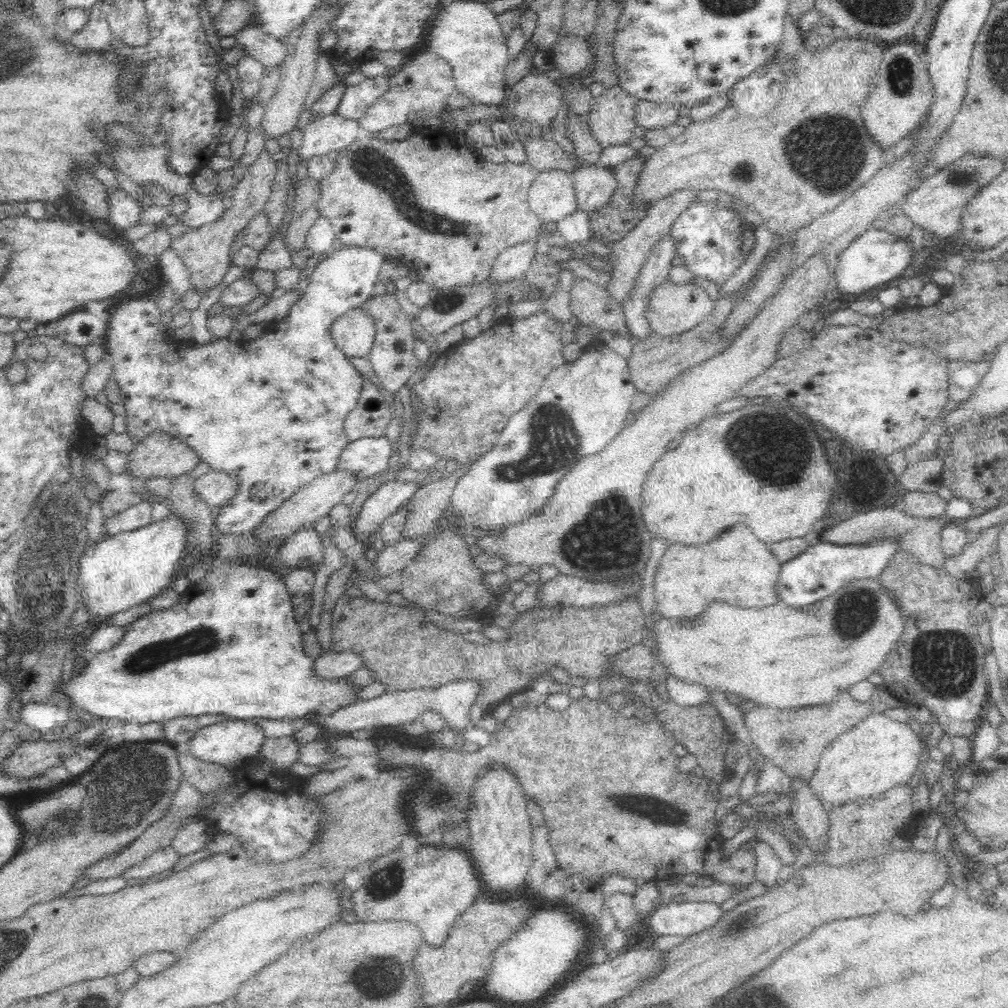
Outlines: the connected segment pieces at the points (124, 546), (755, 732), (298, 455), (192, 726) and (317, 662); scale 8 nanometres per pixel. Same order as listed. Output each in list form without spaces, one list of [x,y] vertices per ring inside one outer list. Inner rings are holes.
[[[171,513],[170,517],[152,522],[144,528],[130,532],[119,532],[114,536],[105,535],[96,544],[88,544],[80,564],[78,564],[78,585],[76,594],[78,601],[84,602],[88,607],[88,614],[92,616],[92,623],[106,620],[117,613],[124,612],[136,605],[149,602],[154,595],[170,588],[175,579],[174,573],[180,569],[180,561],[189,553],[187,529],[190,524],[185,524],[179,516]]]
[[[846,692],[846,694],[838,694],[834,702],[814,706],[814,708],[784,708],[784,710],[780,710],[774,706],[756,704],[756,707],[752,708],[750,712],[744,712],[743,719],[753,744],[760,749],[762,755],[768,757],[791,779],[800,777],[800,779],[809,782],[814,776],[814,770],[818,768],[822,748],[828,746],[838,734],[848,732],[854,724],[864,720],[868,716],[868,712],[870,712],[870,704],[858,704]],[[758,712],[766,712],[766,720],[756,722],[754,718],[758,718],[756,716]],[[762,734],[766,734],[766,736],[762,736]]]
[[[342,245],[338,250],[333,250],[325,259],[318,261],[315,269],[308,275],[308,285],[303,289],[301,295],[292,305],[288,315],[279,322],[273,322],[266,326],[266,329],[257,339],[230,342],[226,337],[214,339],[205,345],[190,346],[186,342],[166,339],[166,330],[162,330],[162,324],[148,324],[150,316],[162,316],[162,310],[158,306],[158,295],[162,294],[163,286],[157,286],[153,291],[140,298],[128,298],[120,300],[112,310],[110,310],[109,322],[106,329],[105,351],[107,355],[112,355],[111,377],[116,381],[118,388],[123,392],[122,406],[126,409],[126,434],[133,436],[140,442],[142,438],[163,432],[170,436],[175,436],[181,440],[188,448],[197,452],[200,462],[208,464],[211,470],[225,472],[230,476],[236,476],[238,490],[233,497],[228,499],[226,504],[220,508],[220,513],[216,516],[213,524],[224,534],[242,535],[245,540],[252,540],[253,530],[285,500],[288,500],[301,486],[314,482],[318,476],[328,474],[337,470],[340,453],[349,443],[346,431],[344,430],[345,420],[348,413],[356,406],[357,400],[362,390],[362,375],[350,363],[345,354],[335,346],[331,337],[332,323],[345,312],[352,308],[360,307],[373,294],[374,285],[378,280],[380,268],[384,262],[384,255],[376,250],[356,246]]]
[[[218,713],[195,717],[180,717],[164,722],[164,734],[166,734],[168,743],[177,747],[180,744],[184,744],[184,742],[188,742],[197,730],[226,720],[228,720],[226,715]]]
[[[344,650],[328,651],[314,659],[314,670],[320,678],[342,678],[351,675],[356,669],[365,666],[361,654]]]

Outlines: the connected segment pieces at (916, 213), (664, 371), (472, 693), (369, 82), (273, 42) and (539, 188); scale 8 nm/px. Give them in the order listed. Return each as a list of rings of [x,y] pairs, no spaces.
[[[964,156],[962,160],[956,160],[942,168],[938,174],[930,178],[924,177],[913,189],[914,192],[907,194],[906,203],[901,206],[900,211],[913,222],[913,226],[923,228],[929,244],[952,236],[959,232],[960,219],[966,204],[970,204],[970,200],[976,198],[976,192],[1004,170],[1004,163],[995,156]]]
[[[744,285],[738,292],[718,298],[706,320],[697,324],[692,330],[683,332],[678,336],[662,337],[658,334],[652,334],[644,340],[634,342],[628,366],[630,367],[631,383],[637,392],[645,392],[651,396],[663,389],[673,378],[680,376],[685,370],[710,360],[728,348],[744,328],[740,328],[732,336],[721,336],[721,326],[746,289],[747,286]]]
[[[459,681],[431,690],[404,690],[394,693],[384,693],[376,698],[358,700],[347,704],[332,714],[326,715],[321,726],[328,732],[337,732],[339,735],[347,735],[355,730],[374,729],[381,726],[399,728],[401,724],[420,719],[426,711],[438,712],[447,723],[449,729],[457,728],[465,733],[471,724],[468,719],[469,712],[475,704],[477,696],[482,690],[480,681]]]
[[[389,76],[365,78],[358,85],[347,86],[340,106],[335,110],[346,120],[358,120],[366,109],[375,104],[389,88]]]
[[[256,24],[246,25],[233,34],[235,44],[244,47],[245,52],[264,67],[283,65],[288,52],[286,43],[266,33]]]
[[[552,169],[539,171],[528,193],[530,209],[546,223],[557,223],[578,211],[572,173]]]

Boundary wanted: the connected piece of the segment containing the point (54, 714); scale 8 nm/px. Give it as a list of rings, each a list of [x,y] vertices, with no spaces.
[[[52,701],[47,703],[27,703],[20,710],[20,720],[25,726],[42,733],[58,732],[64,727],[68,717],[66,706],[58,707]]]

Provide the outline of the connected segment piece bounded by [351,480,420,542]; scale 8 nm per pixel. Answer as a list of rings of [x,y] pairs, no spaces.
[[[397,480],[384,482],[378,487],[378,490],[364,501],[355,521],[351,524],[351,532],[356,541],[367,540],[366,534],[377,530],[383,520],[406,504],[419,488],[418,483]]]

